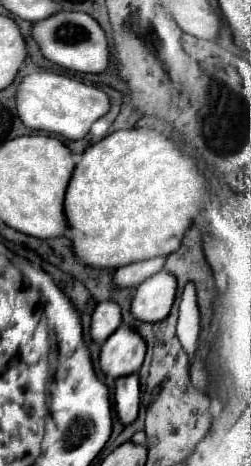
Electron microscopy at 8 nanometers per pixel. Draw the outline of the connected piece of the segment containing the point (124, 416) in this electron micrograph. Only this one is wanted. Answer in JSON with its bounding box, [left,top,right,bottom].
[116,374,140,424]

